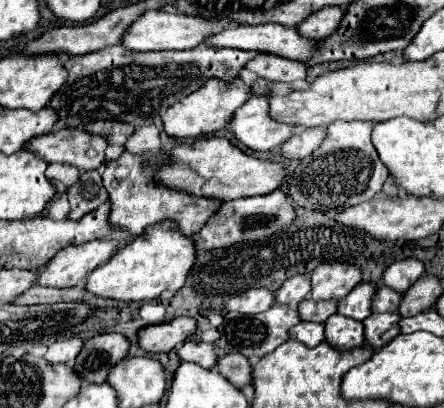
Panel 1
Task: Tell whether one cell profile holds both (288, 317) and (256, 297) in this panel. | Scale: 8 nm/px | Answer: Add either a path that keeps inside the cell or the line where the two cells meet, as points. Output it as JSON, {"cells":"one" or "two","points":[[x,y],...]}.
{"cells":"two","points":[[225,312],[235,311],[246,315],[255,315],[260,314],[261,312],[266,312],[269,308],[272,308],[274,304]]}

